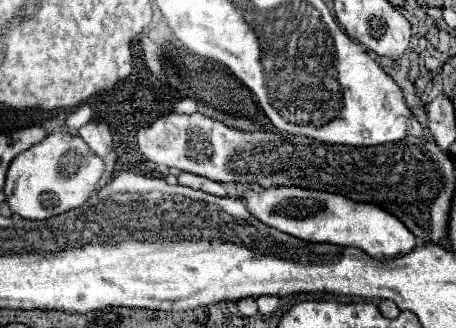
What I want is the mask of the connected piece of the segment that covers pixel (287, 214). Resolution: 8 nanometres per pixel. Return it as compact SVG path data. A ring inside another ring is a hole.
M267 188L267 190L247 190L245 204L257 220L263 224L277 228L285 234L291 234L305 242L327 242L335 246L353 246L363 250L367 256L375 260L395 258L411 252L417 246L415 236L407 230L407 226L381 210L375 204L353 202L339 194L305 190L305 188Z

